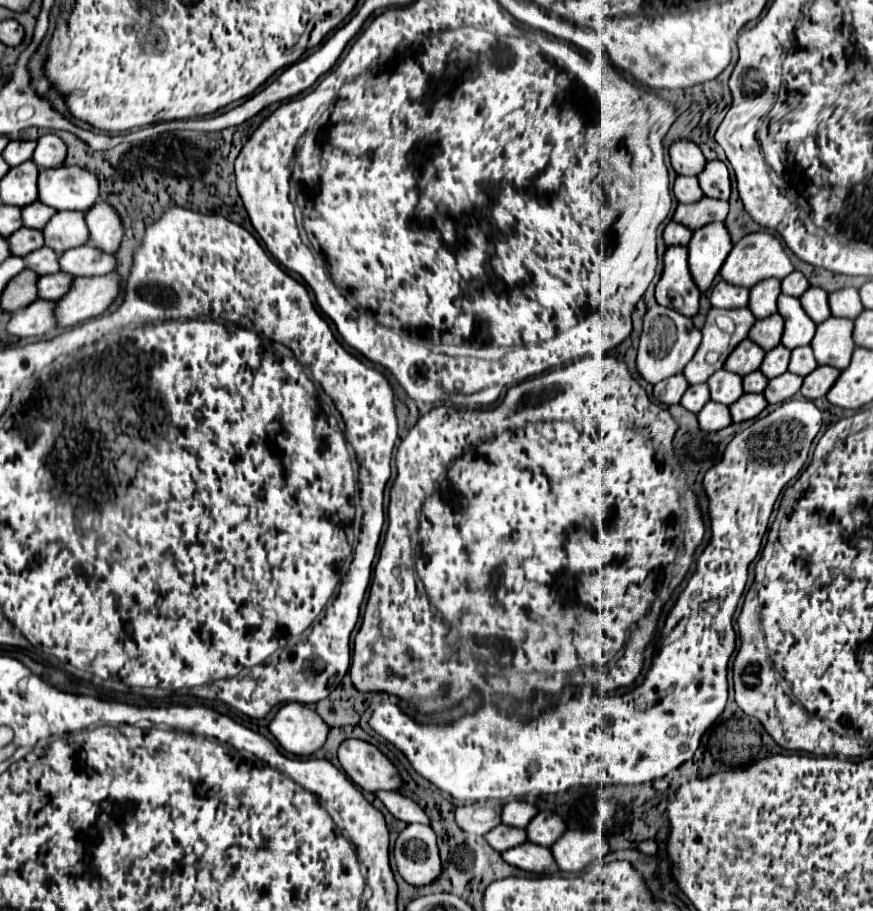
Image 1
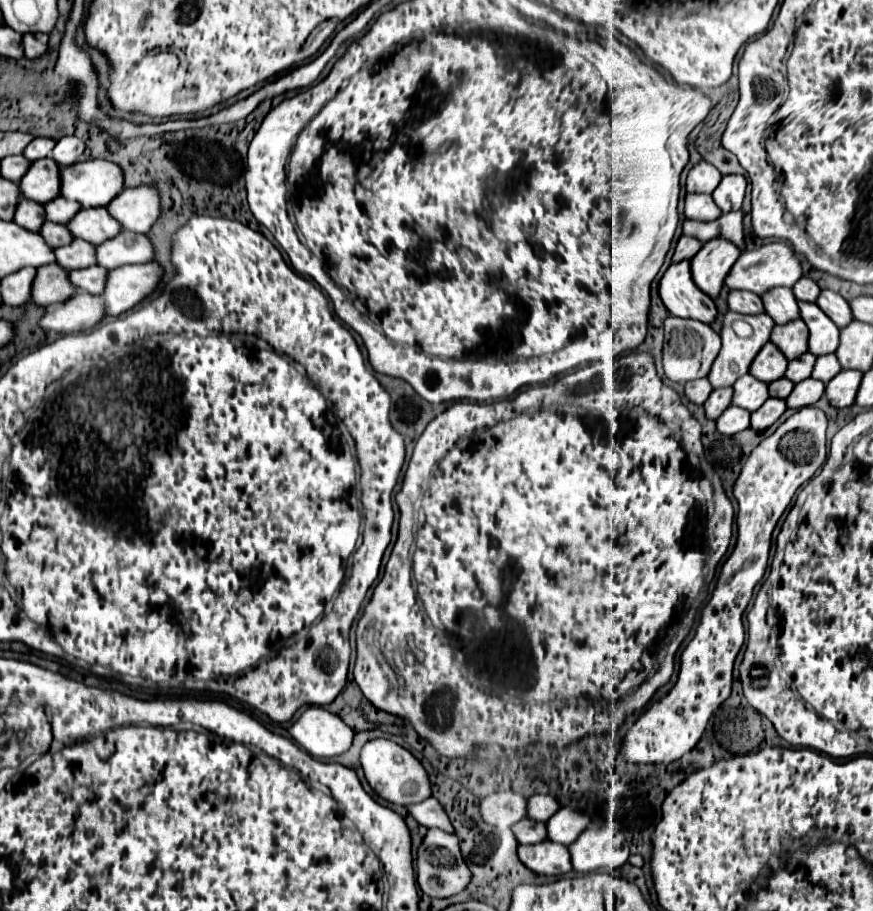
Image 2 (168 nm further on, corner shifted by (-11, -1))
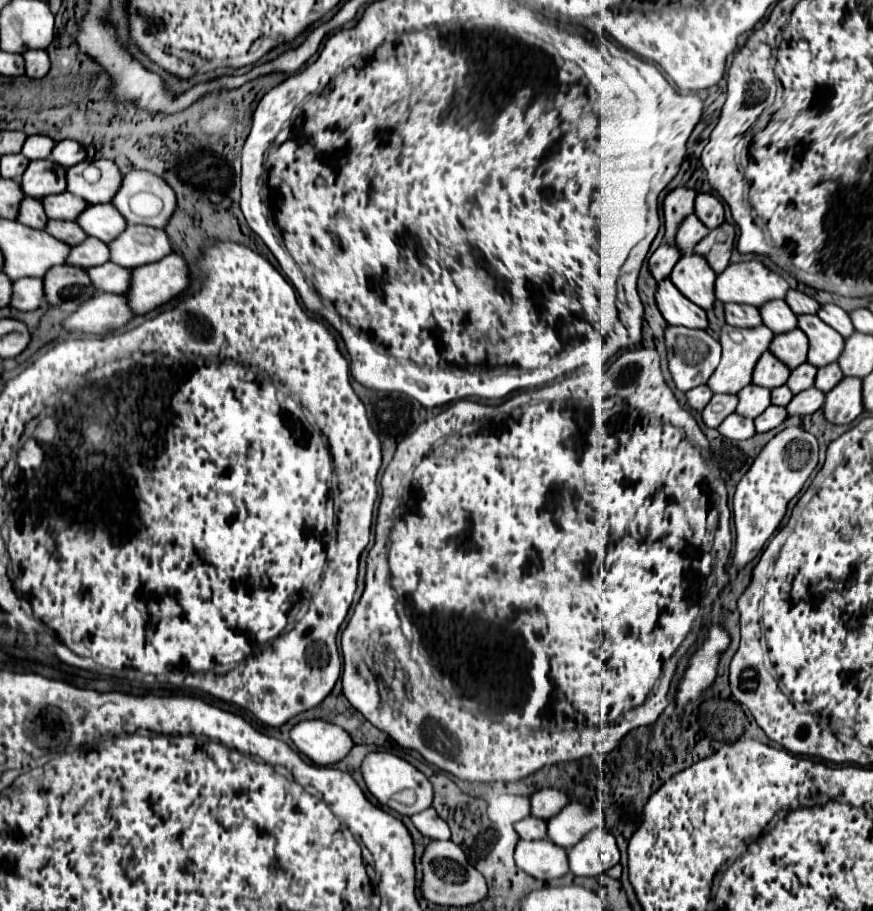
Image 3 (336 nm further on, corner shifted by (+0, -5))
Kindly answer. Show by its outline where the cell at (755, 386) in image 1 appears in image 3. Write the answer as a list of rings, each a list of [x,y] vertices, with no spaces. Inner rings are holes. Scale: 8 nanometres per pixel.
[[[777,387],[777,389],[773,389],[771,391],[771,403],[773,405],[783,405],[783,407],[787,407],[787,403],[793,399],[793,393],[789,391],[789,387]]]

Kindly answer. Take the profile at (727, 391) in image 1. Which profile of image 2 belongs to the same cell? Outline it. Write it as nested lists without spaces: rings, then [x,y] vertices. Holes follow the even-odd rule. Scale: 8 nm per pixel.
[[[742,375],[742,379],[734,383],[734,405],[746,411],[756,411],[768,397],[766,383],[754,379],[752,375]]]

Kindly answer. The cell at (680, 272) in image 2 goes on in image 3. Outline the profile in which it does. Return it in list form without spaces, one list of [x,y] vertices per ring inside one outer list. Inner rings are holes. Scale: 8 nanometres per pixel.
[[[665,279],[663,283],[659,283],[659,289],[657,289],[657,307],[661,311],[661,315],[665,317],[665,321],[669,325],[683,325],[683,327],[691,327],[691,329],[707,329],[707,315],[701,307],[695,307],[685,295],[679,295],[679,289],[669,281]]]

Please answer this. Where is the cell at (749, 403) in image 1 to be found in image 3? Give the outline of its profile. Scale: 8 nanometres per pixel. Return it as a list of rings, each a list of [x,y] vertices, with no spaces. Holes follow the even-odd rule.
[[[771,405],[763,415],[759,415],[759,417],[755,419],[755,429],[757,429],[759,433],[771,431],[771,429],[779,427],[785,419],[787,419],[787,409],[785,409],[785,407],[775,407],[775,405]]]

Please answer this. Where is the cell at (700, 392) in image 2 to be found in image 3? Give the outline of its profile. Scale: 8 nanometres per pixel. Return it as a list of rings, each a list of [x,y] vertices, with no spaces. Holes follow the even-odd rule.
[[[701,385],[701,387],[691,389],[691,391],[687,393],[689,405],[691,405],[693,409],[697,409],[697,411],[703,411],[705,405],[711,401],[711,397],[713,397],[713,393],[711,393],[711,389],[709,389],[707,385]]]

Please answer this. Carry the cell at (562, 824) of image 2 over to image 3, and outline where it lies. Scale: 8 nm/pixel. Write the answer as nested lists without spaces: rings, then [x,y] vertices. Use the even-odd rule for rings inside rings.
[[[569,803],[559,815],[549,819],[547,839],[563,849],[569,849],[599,825],[605,825],[605,815],[601,809],[591,809],[581,803]]]

